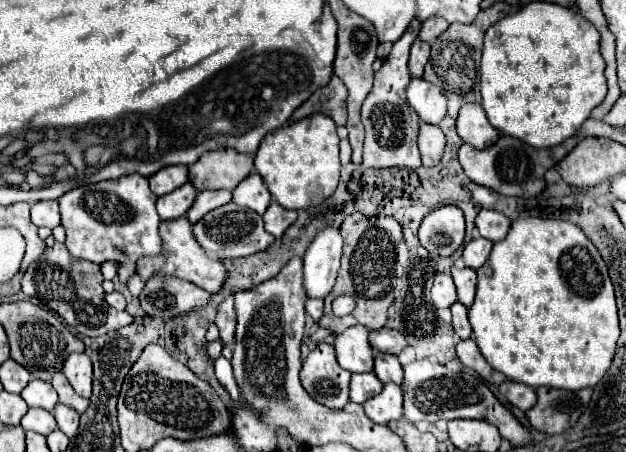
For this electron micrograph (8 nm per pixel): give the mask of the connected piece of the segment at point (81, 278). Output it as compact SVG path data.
M55 242L55 248L45 248L41 258L27 268L21 280L23 292L27 296L39 298L43 304L55 310L69 326L73 326L85 336L101 336L133 322L133 318L127 312L119 312L105 302L105 290L101 282L101 266L73 258L67 246L61 242Z

